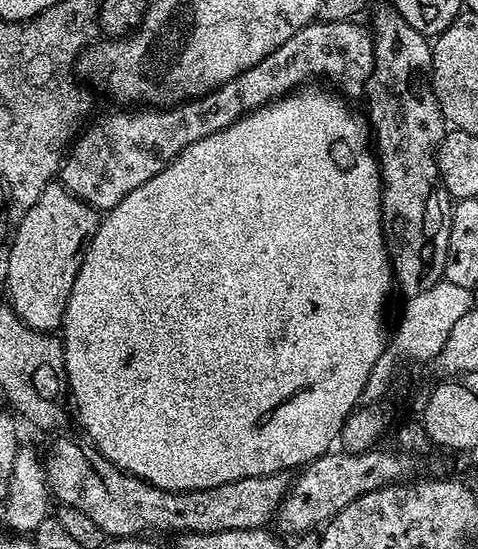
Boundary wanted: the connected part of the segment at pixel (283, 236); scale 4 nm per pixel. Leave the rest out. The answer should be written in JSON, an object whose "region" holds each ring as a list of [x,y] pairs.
{"region":[[[304,86],[294,92],[289,92],[280,100],[271,100],[253,112],[247,112],[238,118],[226,130],[218,130],[218,134],[210,134],[182,150],[161,172],[154,174],[150,182],[142,182],[138,190],[130,190],[118,206],[107,209],[101,219],[94,238],[84,251],[82,266],[78,270],[78,278],[74,278],[74,286],[70,290],[70,298],[66,306],[64,323],[62,325],[62,339],[64,341],[64,369],[68,375],[67,395],[70,397],[71,407],[74,409],[74,420],[80,423],[83,435],[111,464],[118,466],[131,476],[142,478],[162,490],[171,492],[189,492],[190,490],[206,490],[214,486],[222,486],[226,482],[234,482],[242,478],[265,476],[275,472],[287,473],[288,468],[299,469],[312,460],[317,460],[337,443],[342,426],[348,421],[348,416],[359,405],[362,386],[366,386],[366,378],[370,378],[370,370],[374,370],[374,362],[384,352],[386,336],[380,333],[380,323],[384,320],[384,307],[388,304],[388,295],[394,292],[392,265],[388,259],[388,246],[384,234],[384,225],[380,215],[380,193],[382,181],[380,179],[380,165],[374,151],[373,141],[370,139],[370,128],[363,115],[355,116],[348,109],[349,101],[341,98],[335,91],[327,87]]]}

